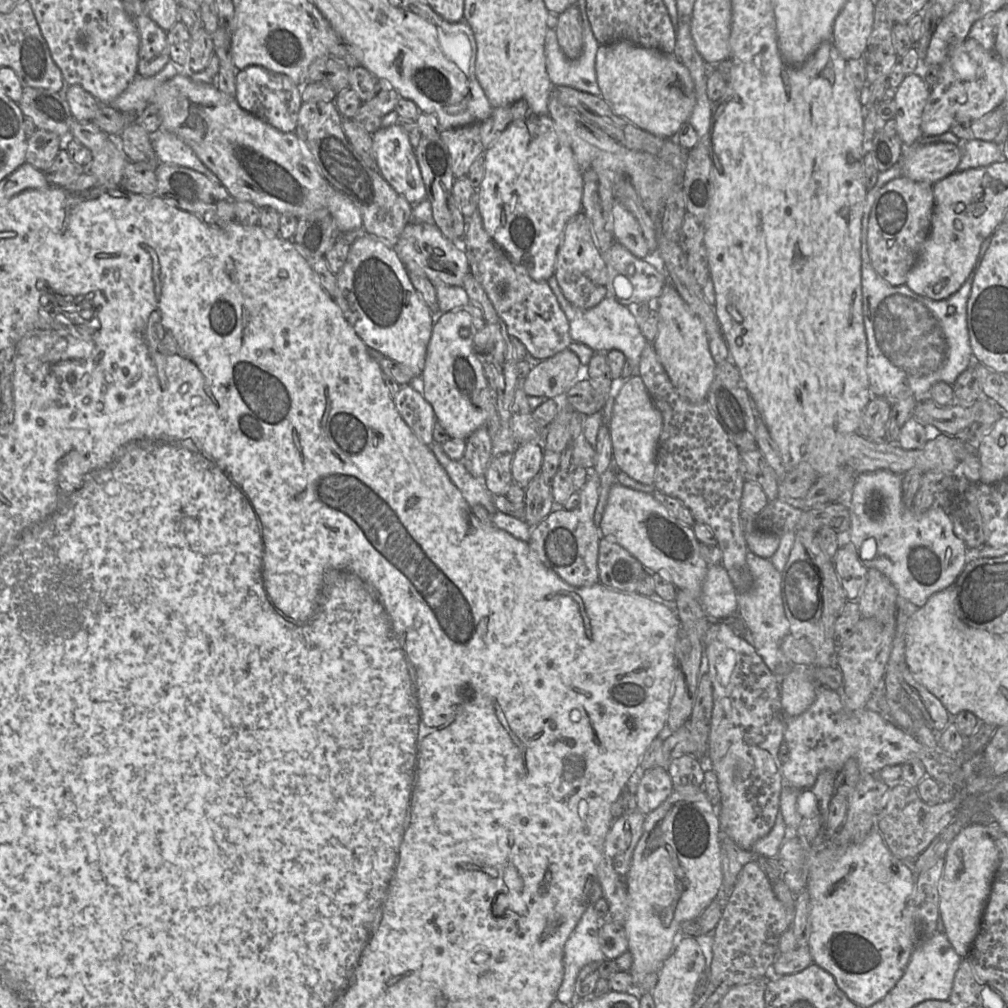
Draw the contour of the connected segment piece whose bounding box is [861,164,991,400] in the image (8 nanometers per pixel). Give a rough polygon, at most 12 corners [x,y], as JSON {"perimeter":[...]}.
{"perimeter":[[861,224],[863,322],[872,396],[928,398],[975,362],[967,302],[991,242],[947,299],[890,285]]}

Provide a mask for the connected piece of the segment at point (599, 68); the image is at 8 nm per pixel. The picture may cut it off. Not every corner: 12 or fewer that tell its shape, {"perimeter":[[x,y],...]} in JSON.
{"perimeter":[[599,45],[595,72],[614,114],[673,138],[696,104],[674,54]]}

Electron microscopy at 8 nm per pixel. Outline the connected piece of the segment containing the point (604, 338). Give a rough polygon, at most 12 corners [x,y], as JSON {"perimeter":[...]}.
{"perimeter":[[554,275],[547,283],[569,321],[572,341],[621,351],[639,376],[649,342],[615,298],[581,309]]}

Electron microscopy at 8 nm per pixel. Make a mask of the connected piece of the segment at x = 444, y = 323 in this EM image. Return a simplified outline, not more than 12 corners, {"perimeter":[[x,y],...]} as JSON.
{"perimeter":[[470,313],[436,316],[423,396],[450,438],[486,426],[497,393]]}

